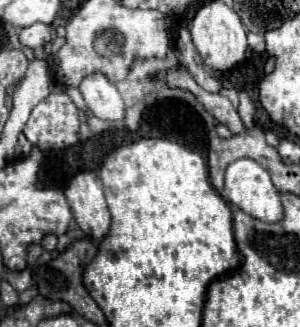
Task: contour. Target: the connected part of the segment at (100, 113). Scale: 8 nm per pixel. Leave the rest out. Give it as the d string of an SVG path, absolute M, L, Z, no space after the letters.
M101 73L87 75L81 81L79 91L95 117L105 121L119 121L125 117L123 97L105 75Z

